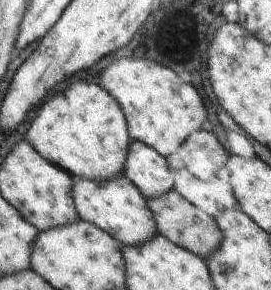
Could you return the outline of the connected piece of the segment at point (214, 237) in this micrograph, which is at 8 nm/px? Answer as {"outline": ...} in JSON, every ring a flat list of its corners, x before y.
{"outline":[[173,189,157,199,147,199,147,207,153,213,153,219,157,223,157,231,164,235,171,243,198,255,201,259,207,259,223,241,223,233,217,227,214,217,205,213,187,199,177,190]]}

